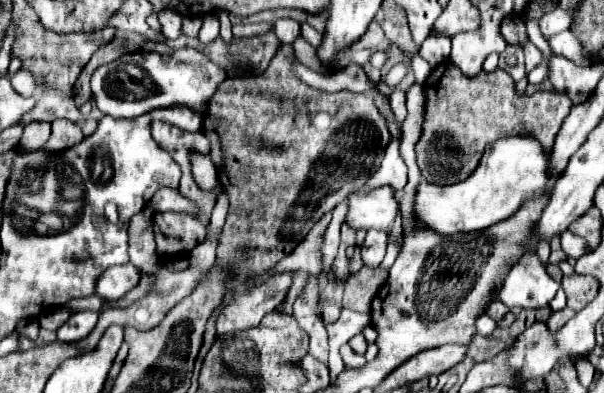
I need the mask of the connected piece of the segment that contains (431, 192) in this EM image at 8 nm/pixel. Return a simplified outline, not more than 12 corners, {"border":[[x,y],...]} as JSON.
{"border":[[534,135],[486,147],[454,185],[422,181],[414,211],[440,235],[486,229],[544,195]]}

